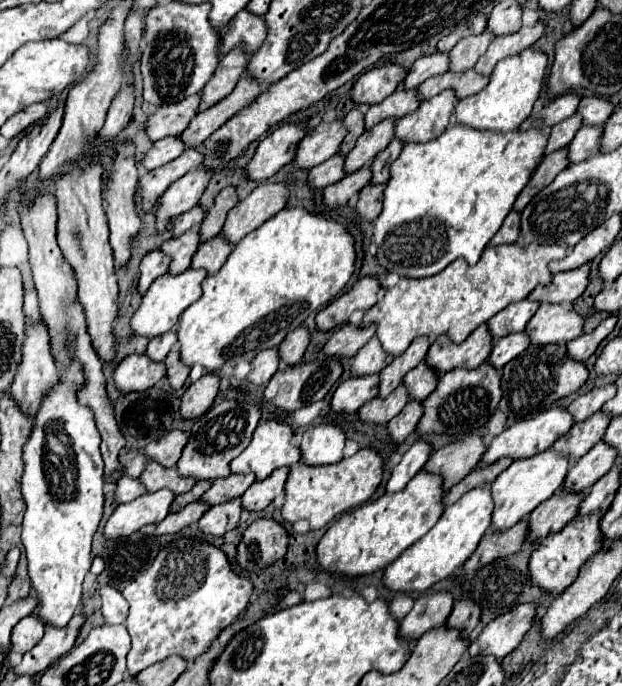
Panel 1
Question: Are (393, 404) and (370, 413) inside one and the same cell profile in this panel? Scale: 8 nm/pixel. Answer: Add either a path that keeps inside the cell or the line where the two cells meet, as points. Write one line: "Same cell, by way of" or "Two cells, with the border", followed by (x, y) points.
Same cell, by way of (382, 410)

